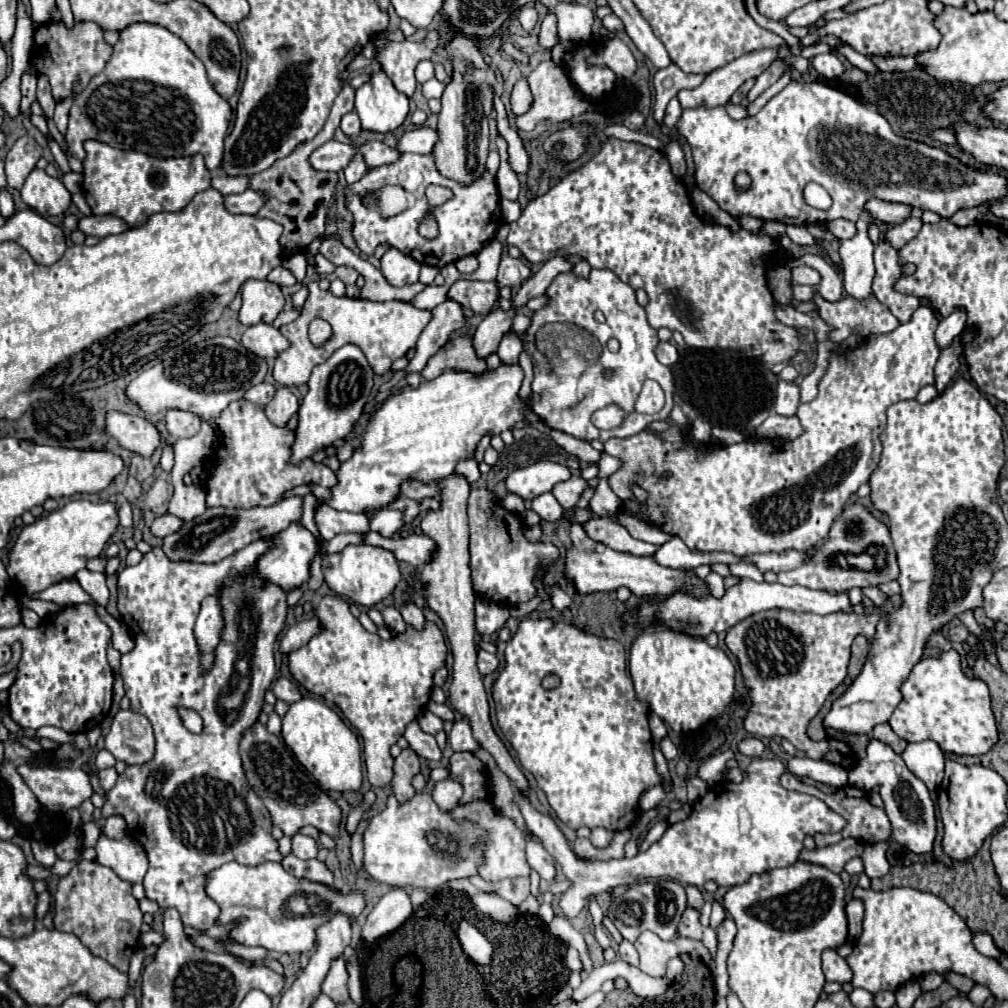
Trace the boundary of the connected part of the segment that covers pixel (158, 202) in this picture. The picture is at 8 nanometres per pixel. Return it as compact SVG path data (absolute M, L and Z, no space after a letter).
M87 140L87 158L83 162L83 196L97 216L119 216L131 228L143 226L153 214L181 212L195 194L211 186L211 172L203 164L203 156L157 160L141 152L119 152L107 144Z

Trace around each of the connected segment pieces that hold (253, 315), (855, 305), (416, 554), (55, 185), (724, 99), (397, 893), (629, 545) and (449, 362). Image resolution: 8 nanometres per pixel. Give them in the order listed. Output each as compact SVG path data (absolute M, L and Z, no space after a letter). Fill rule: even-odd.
M247 280L241 286L241 298L243 304L239 310L239 322L243 326L253 326L259 322L271 324L285 306L281 288L267 280Z
M815 294L815 302L819 306L821 318L833 326L831 340L837 344L855 332L863 336L875 336L891 332L899 326L899 320L889 312L889 308L883 308L883 304L879 304L875 298L855 300L849 296L837 302L827 302Z
M367 532L365 534L365 544L387 548L387 550L391 550L395 554L397 560L407 562L411 566L427 564L433 558L435 550L437 550L435 540L425 536L425 534L421 534L421 536L411 534L407 538L383 538L377 532Z
M35 168L35 170L27 176L27 180L25 180L23 188L21 188L21 200L23 200L29 208L37 210L37 212L43 214L43 216L57 216L57 214L63 214L63 212L69 208L69 204L71 204L71 194L69 194L69 190L63 186L63 182L61 182L59 178L51 178L45 170Z
M781 48L755 50L755 52L739 56L737 60L725 64L723 68L713 70L699 88L677 92L681 106L683 108L695 108L699 104L707 104L709 108L725 106L729 102L729 98L733 96L733 92L745 80L759 76L779 58L779 50Z
M395 888L387 892L367 916L367 922L361 932L361 940L371 944L377 938L397 930L411 916L411 900L403 888Z
M591 518L589 522L585 522L585 532L591 540L607 544L609 548L615 548L617 552L627 552L633 556L651 556L651 552L655 552L655 544L647 544L643 540L633 538L621 524L613 522L611 518Z
M457 336L449 340L445 346L441 346L437 354L429 358L421 376L431 380L431 376L439 376L443 368L463 368L467 372L483 372L487 364L483 358L477 356L471 336Z

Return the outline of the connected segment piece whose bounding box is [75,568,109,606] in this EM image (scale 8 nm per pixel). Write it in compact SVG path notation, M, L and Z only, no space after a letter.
M85 568L85 570L79 570L75 578L77 578L77 582L81 584L81 588L95 598L97 604L101 604L101 606L107 604L107 600L109 600L109 590L107 590L107 586L105 586L105 574L101 574L101 572L91 572L91 570Z

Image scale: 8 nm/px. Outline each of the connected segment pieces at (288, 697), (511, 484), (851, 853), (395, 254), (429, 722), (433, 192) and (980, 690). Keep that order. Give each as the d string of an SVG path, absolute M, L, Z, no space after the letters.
M279 678L279 680L275 680L275 682L273 682L273 694L275 694L279 700L285 700L285 702L289 702L289 704L303 698L299 686L297 686L293 680L289 680L289 678Z
M541 460L531 466L513 470L507 476L505 486L509 492L521 496L523 500L533 500L545 492L551 492L551 488L557 482L563 482L569 478L571 478L571 472L567 466L561 466L561 464L555 464L549 460Z
M847 838L847 840L841 840L837 844L825 846L825 848L815 848L815 850L803 848L799 854L799 860L819 864L819 866L829 868L835 874L841 874L845 862L849 862L855 856L861 856L863 848L865 848L863 842L859 842L855 838Z
M391 248L381 258L381 272L391 286L405 286L419 282L419 262L399 252L397 248Z
M425 710L425 712L417 718L417 722L419 722L421 730L427 732L427 734L437 734L437 732L443 728L443 720L437 718L435 714L431 714L429 710Z
M430 185L429 188L427 188L427 202L429 202L431 208L441 206L441 204L449 200L451 196L453 196L453 194L451 194L451 190L447 190L447 188L441 188L441 186L438 185Z
M955 650L917 662L903 682L901 694L903 700L889 718L889 724L903 740L921 742L929 738L935 740L943 752L963 752L973 756L989 752L997 742L989 688L981 680L967 678L963 674L959 654Z

